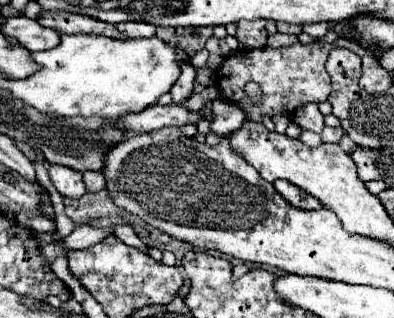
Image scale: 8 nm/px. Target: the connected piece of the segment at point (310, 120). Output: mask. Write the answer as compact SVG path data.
M314 103L298 107L292 115L292 121L296 125L300 125L302 129L308 129L308 131L314 131L314 133L322 133L322 129L324 129L322 119L324 119L324 115L318 111L318 105L314 105Z

